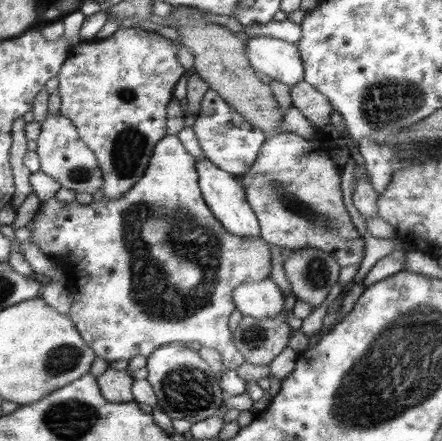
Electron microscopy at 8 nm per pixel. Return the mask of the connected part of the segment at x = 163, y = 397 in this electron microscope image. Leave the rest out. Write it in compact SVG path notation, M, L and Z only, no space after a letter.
M170 343L147 356L147 381L152 385L157 405L171 420L184 418L194 424L216 415L222 403L221 382L195 349L185 343Z

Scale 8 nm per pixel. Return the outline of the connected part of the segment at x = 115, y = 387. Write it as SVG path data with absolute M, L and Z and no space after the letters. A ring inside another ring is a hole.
M111 365L98 377L101 382L102 394L108 402L134 402L133 378L127 369L116 370Z

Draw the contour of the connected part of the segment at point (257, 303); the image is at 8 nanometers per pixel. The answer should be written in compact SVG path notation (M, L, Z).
M270 278L237 286L233 297L243 316L256 319L276 318L285 310L285 295Z

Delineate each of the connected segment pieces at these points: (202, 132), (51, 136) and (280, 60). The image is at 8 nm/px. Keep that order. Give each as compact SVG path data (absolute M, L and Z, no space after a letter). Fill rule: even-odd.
M212 89L202 97L198 118L194 120L192 129L196 133L205 157L223 171L229 171L234 177L242 177L252 169L268 138L260 127L253 126L249 120L238 114L238 111L235 111L234 107L218 94L218 91Z
M50 114L48 121L43 124L43 134L37 141L42 160L42 171L49 174L63 188L70 188L76 193L96 194L104 190L106 185L105 170L102 169L96 152L82 140L81 132L73 120L61 114Z
M256 36L246 40L246 48L249 61L260 75L268 74L271 80L283 82L290 88L301 80L305 80L304 59L301 57L300 48L297 44L271 36Z

